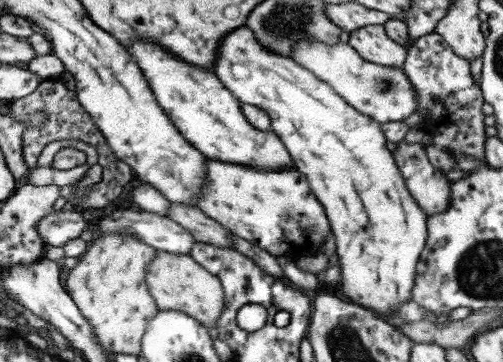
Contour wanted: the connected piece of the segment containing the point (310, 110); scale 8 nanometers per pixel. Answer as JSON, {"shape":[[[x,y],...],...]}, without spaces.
{"shape":[[[248,26],[234,30],[222,42],[214,72],[228,86],[228,90],[240,98],[242,104],[258,106],[270,116],[270,130],[280,136],[288,154],[292,156],[294,168],[308,178],[312,196],[316,196],[316,200],[322,204],[334,236],[338,258],[336,266],[340,270],[340,278],[336,286],[332,286],[332,294],[372,312],[376,318],[394,322],[394,312],[412,300],[410,294],[416,278],[416,264],[418,258],[422,258],[428,236],[428,216],[408,192],[396,160],[386,148],[382,126],[370,116],[354,110],[326,82],[316,78],[316,74],[312,74],[308,68],[302,68],[296,60],[264,48]]]}

